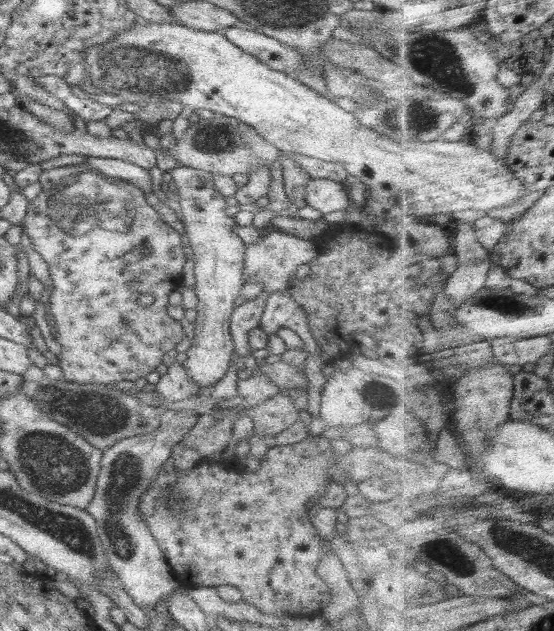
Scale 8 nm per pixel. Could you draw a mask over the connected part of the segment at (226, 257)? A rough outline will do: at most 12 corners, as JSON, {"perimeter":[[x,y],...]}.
{"perimeter":[[169,171],[194,261],[201,388],[229,370],[246,245],[213,175]]}

